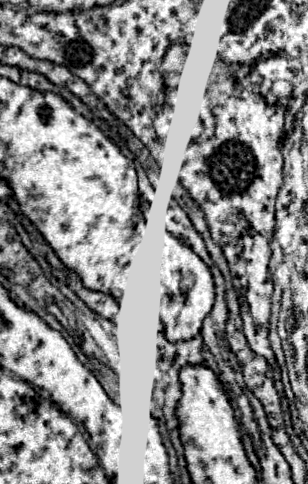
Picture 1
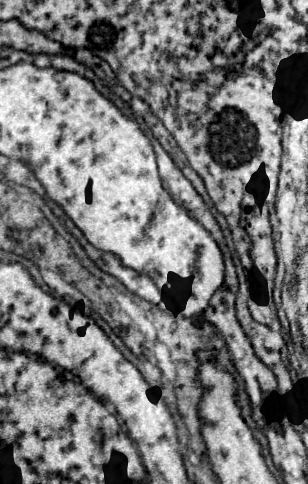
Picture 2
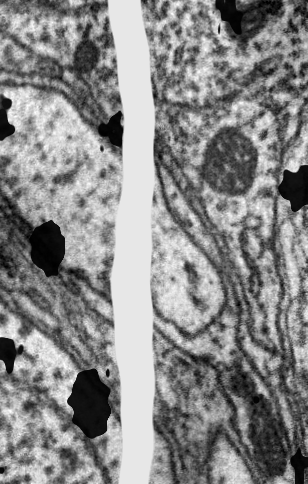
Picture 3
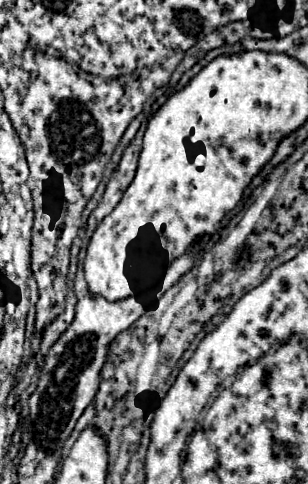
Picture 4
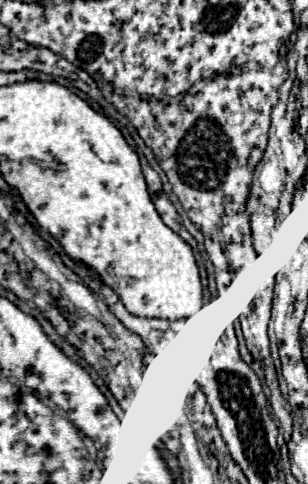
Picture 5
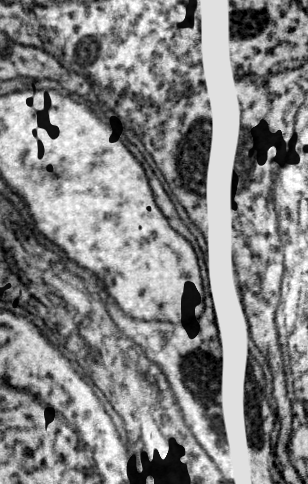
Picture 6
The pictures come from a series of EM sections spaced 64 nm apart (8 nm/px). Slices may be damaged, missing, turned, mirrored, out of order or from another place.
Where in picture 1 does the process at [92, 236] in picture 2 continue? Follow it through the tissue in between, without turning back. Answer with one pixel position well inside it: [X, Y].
[76, 184]

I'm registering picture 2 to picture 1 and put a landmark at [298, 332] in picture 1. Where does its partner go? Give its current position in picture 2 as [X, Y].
[301, 301]

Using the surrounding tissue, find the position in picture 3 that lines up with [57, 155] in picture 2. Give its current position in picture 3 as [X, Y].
[29, 175]

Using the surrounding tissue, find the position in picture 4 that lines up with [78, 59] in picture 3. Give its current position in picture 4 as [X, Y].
[201, 25]

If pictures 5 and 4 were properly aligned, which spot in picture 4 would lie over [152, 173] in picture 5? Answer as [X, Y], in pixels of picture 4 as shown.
[127, 150]

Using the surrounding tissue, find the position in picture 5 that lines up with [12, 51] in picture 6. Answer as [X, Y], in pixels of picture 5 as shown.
[17, 47]

